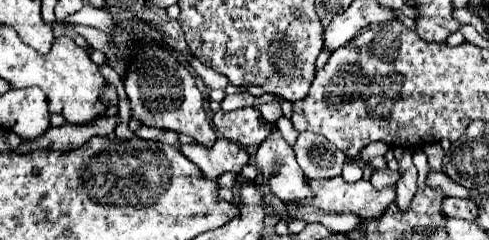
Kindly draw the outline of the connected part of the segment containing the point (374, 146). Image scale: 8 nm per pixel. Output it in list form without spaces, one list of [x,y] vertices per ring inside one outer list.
[[[375,142],[367,145],[360,152],[362,160],[370,160],[373,157],[384,155],[388,151],[389,147],[383,142]]]

